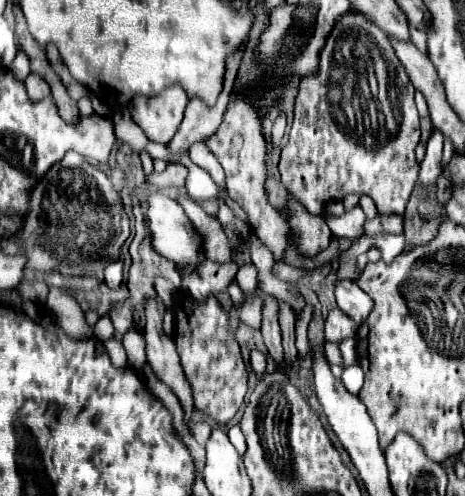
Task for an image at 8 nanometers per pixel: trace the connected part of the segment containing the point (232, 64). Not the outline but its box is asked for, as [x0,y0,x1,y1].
[168,42,246,154]

